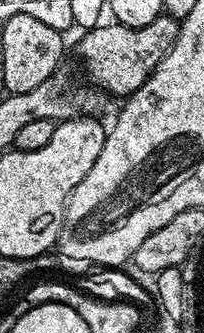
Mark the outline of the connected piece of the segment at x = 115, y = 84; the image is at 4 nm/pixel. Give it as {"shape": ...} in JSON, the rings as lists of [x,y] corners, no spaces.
{"shape":[[[163,16],[152,20],[152,24],[144,28],[99,24],[94,29],[85,31],[78,42],[78,54],[90,72],[89,81],[107,95],[129,96],[136,92],[152,76],[153,70],[173,47],[179,23],[179,19]]]}

